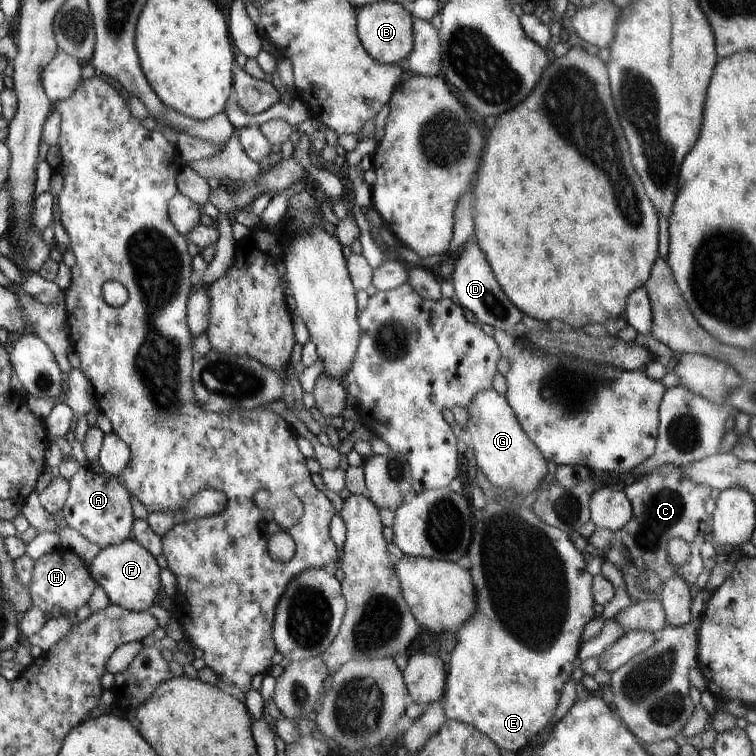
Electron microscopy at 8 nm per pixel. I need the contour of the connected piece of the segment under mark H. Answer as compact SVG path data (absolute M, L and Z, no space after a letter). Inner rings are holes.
M52 551L34 561L32 579L29 586L31 607L44 611L47 615L54 606L58 606L63 614L74 617L78 608L89 604L92 593L95 591L96 582L89 573L87 564L72 551Z

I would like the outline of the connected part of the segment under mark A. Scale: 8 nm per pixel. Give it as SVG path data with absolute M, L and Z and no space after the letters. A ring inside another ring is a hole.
M88 464L80 467L69 481L69 493L62 510L66 524L101 549L116 546L132 537L135 518L130 497L119 478L107 473L101 466Z

